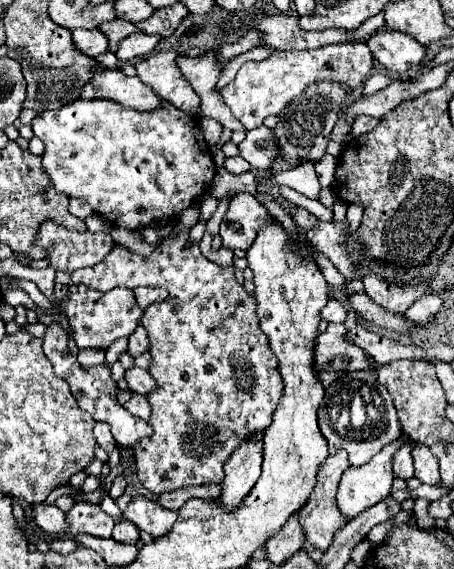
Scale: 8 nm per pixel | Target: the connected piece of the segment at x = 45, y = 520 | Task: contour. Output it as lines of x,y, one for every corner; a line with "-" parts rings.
47,504
33,506
33,518
37,526
49,536
59,536
69,528
65,512
61,512
57,506
47,506

